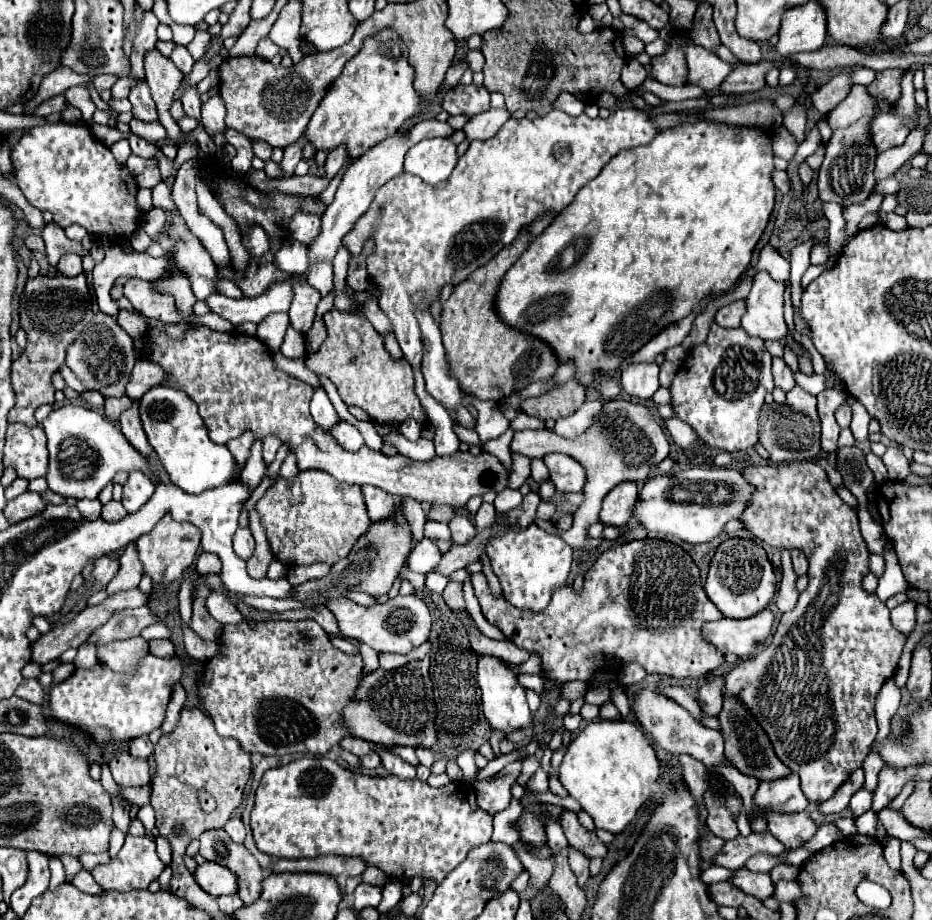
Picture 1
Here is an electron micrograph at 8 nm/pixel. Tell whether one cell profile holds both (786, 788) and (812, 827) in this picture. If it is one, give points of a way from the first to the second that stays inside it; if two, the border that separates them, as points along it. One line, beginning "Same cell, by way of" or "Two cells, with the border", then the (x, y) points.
Two cells, with the border (767, 831), (768, 821), (765, 815), (768, 812), (775, 812), (778, 814), (795, 814), (798, 812), (805, 812)

